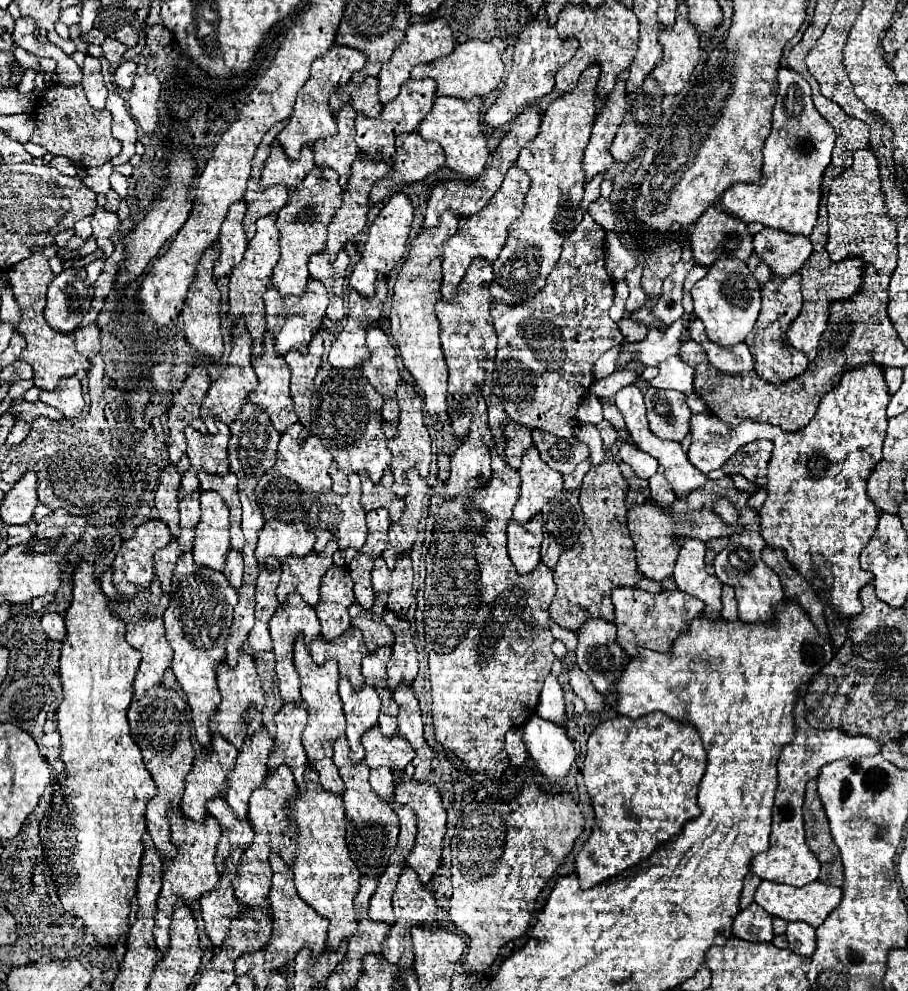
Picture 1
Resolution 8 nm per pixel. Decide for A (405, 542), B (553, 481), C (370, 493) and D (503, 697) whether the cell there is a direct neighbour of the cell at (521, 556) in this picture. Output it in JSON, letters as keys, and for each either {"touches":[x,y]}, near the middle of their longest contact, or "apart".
{"A":"apart","B":{"touches":[526,522]},"C":"apart","D":{"touches":[511,559]}}

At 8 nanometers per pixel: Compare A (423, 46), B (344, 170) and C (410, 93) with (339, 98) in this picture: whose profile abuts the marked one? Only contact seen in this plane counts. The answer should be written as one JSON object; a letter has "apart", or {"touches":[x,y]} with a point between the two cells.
{"A":{"touches":[377,91]},"B":{"touches":[347,104]},"C":{"touches":[371,117]}}

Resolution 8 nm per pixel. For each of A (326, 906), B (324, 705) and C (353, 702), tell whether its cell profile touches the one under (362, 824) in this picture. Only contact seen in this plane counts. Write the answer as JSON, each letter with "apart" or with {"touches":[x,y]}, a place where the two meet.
{"A":{"touches":[345,837]},"B":{"touches":[336,766]},"C":{"touches":[349,751]}}

